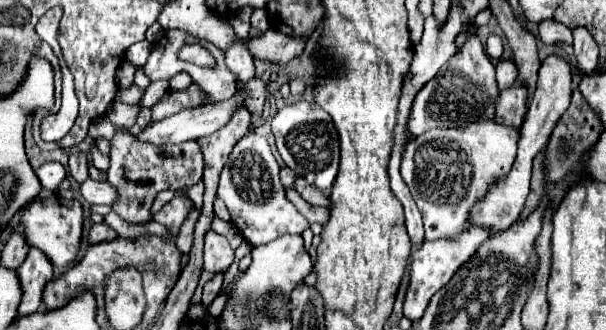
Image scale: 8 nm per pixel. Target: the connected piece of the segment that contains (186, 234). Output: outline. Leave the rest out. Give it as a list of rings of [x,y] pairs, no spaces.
[[[192,208],[192,210],[190,210],[190,216],[186,216],[182,228],[178,230],[176,244],[178,244],[180,252],[190,252],[192,240],[194,240],[194,226],[196,226],[196,222],[198,222],[198,216],[200,216],[200,210],[198,210],[198,208]]]

